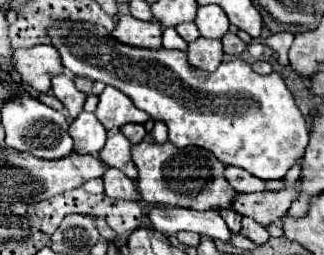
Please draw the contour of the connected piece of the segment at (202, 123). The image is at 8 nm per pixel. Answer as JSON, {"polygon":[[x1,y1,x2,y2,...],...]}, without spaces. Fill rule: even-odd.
{"polygon":[[56,21,52,27,48,27,46,33,50,45,54,45,62,57,64,69,74,73,76,77,100,81,126,93,138,109,146,111,154,121,166,123,170,133,168,141,176,143,176,147,196,145,208,149,222,163,246,169,260,179,282,179,286,171,304,157,304,149,308,145,308,125,294,101,294,95,286,87,282,75,276,71,272,71,270,75,258,75,244,59,236,57,228,63,222,63,214,73,208,73,192,67,184,51,164,47,132,47,114,39,112,33,108,33,104,27,84,21]]}

